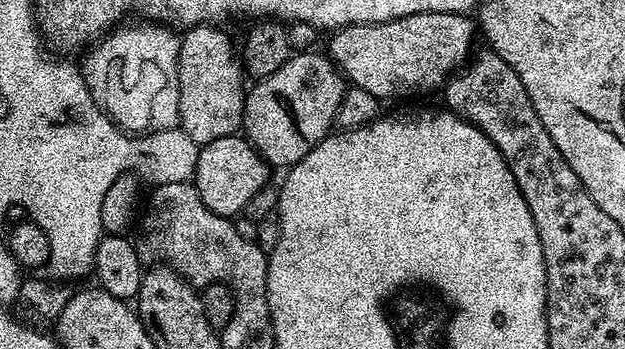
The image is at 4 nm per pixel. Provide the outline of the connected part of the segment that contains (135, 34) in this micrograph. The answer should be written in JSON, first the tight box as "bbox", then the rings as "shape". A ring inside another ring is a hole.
{"bbox":[80,21,181,133],"shape":[[[134,21],[119,26],[85,52],[86,64],[83,62],[80,70],[86,77],[90,95],[123,131],[157,133],[179,126],[178,55],[181,43],[181,38],[169,26]]]}

